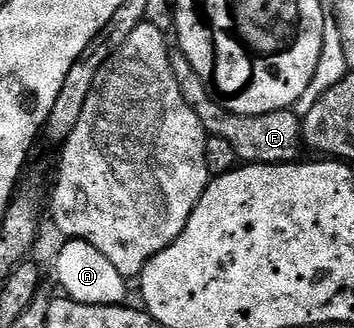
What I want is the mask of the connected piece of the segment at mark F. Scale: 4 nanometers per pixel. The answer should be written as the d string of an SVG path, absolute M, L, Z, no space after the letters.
M178 49L169 50L168 60L174 69L174 77L178 81L178 89L182 89L182 97L198 113L204 130L209 135L226 137L230 145L234 145L237 160L245 164L250 163L291 163L299 160L300 147L302 148L302 119L295 110L275 111L274 113L262 113L261 115L236 115L233 111L227 111L222 104L216 102L212 92L198 77L194 65Z

